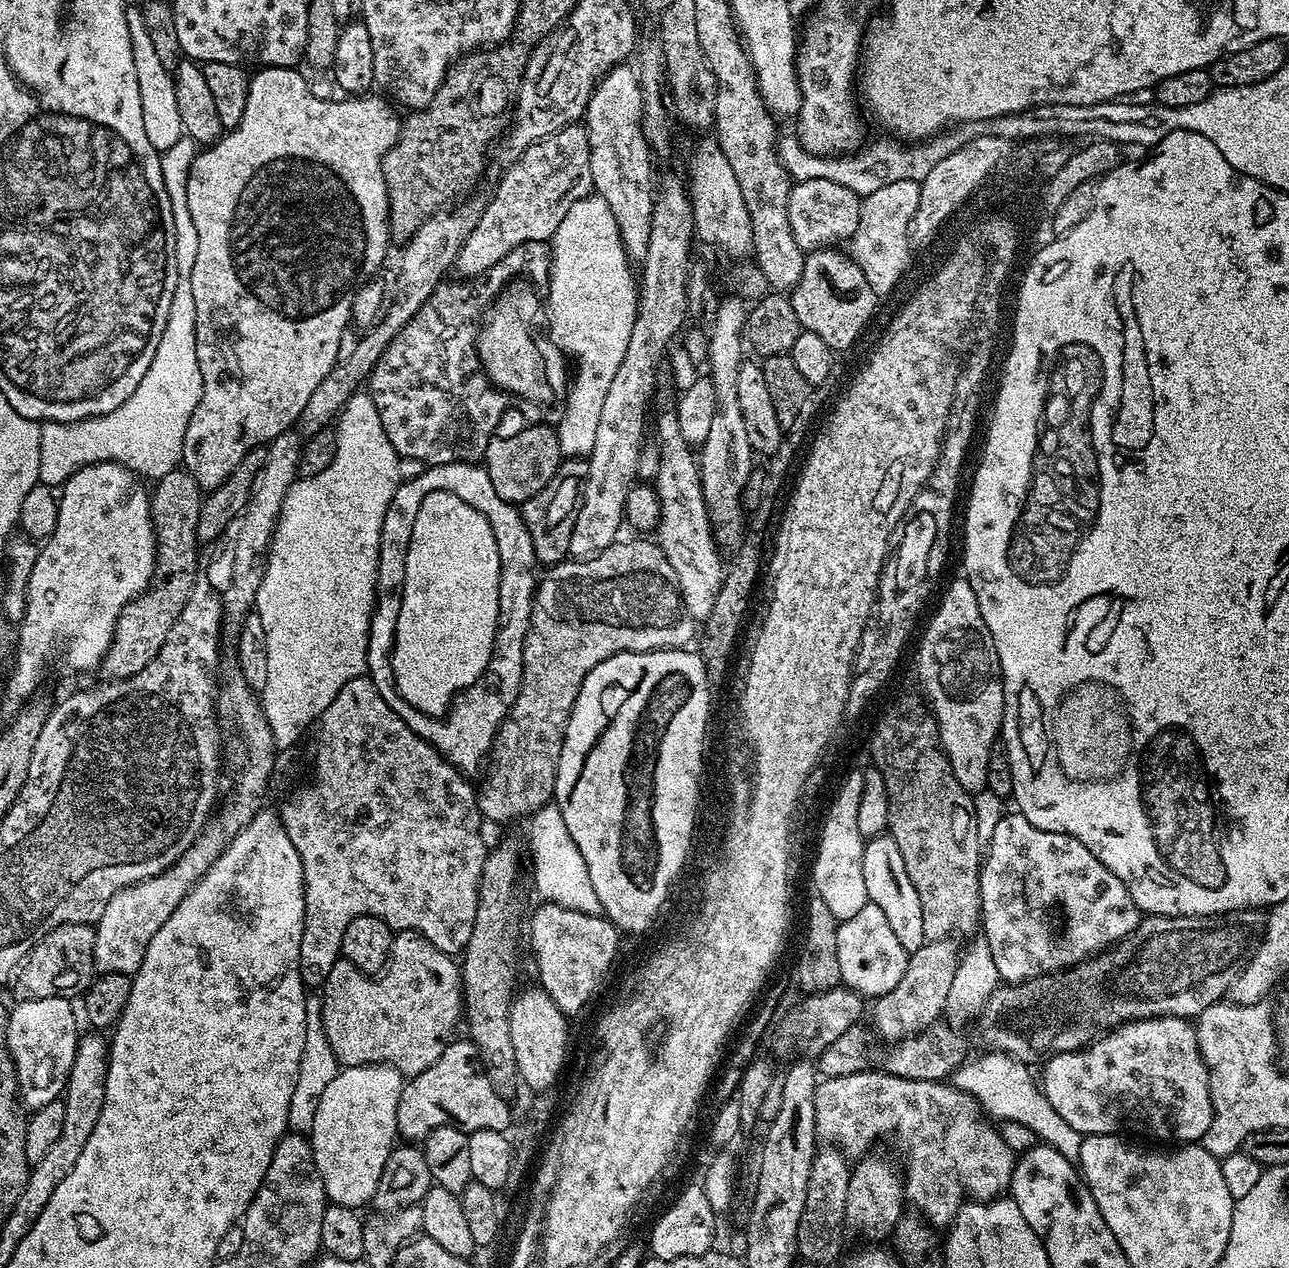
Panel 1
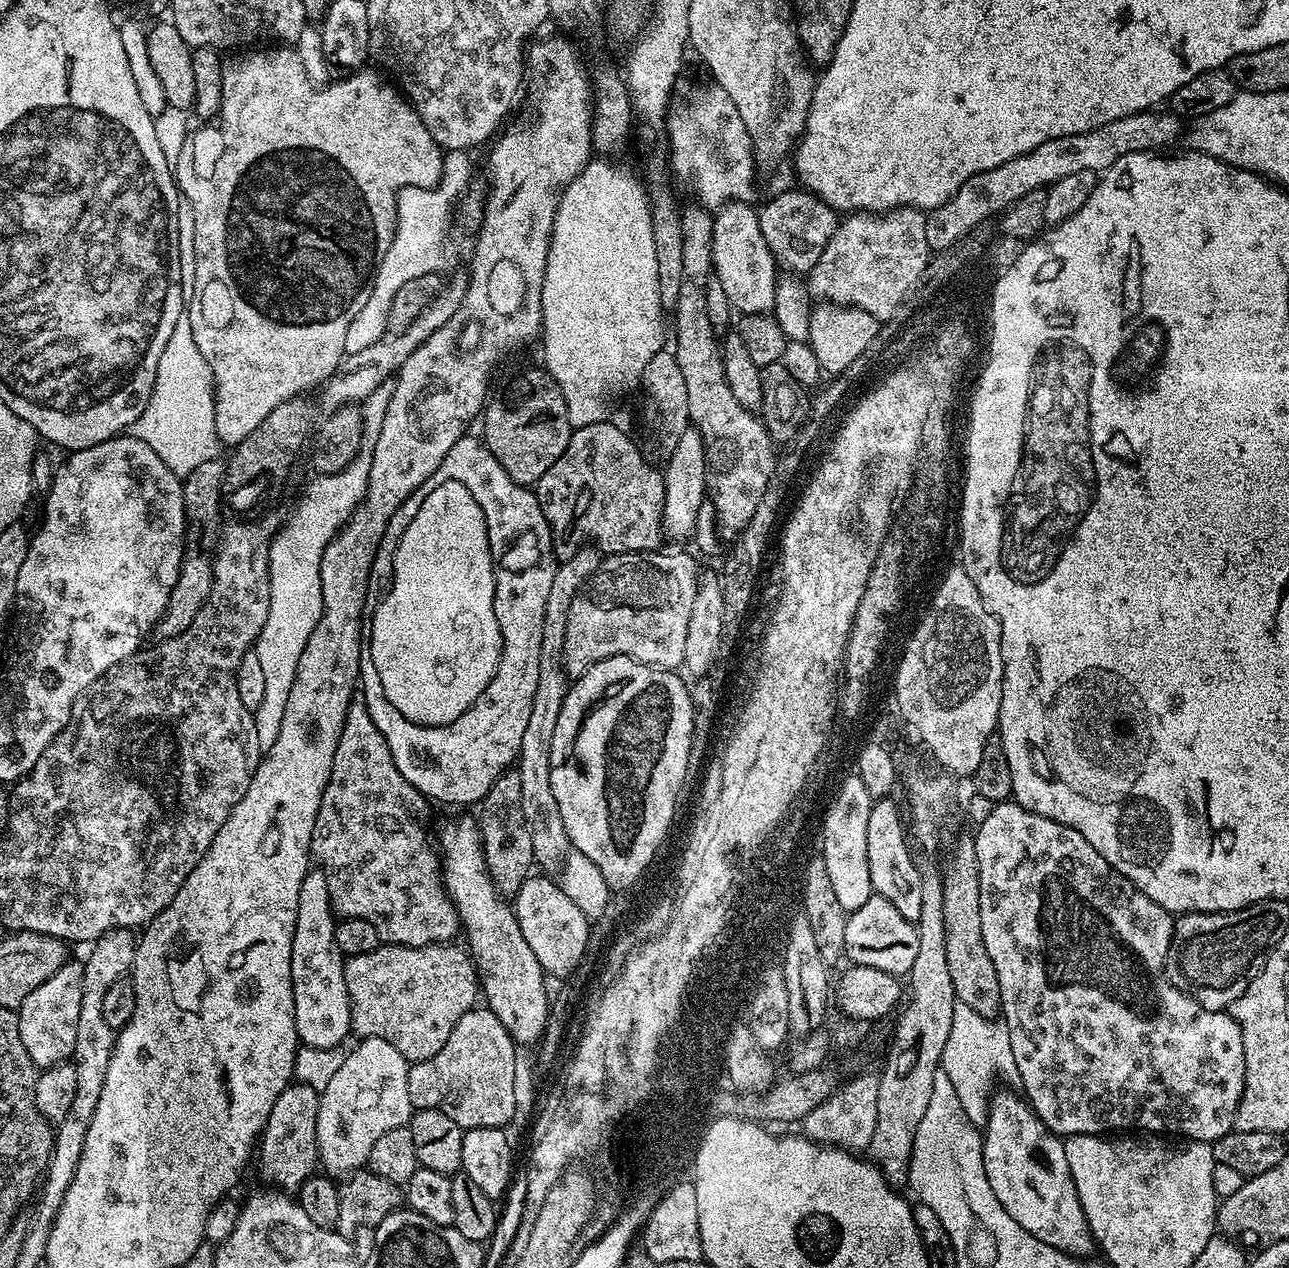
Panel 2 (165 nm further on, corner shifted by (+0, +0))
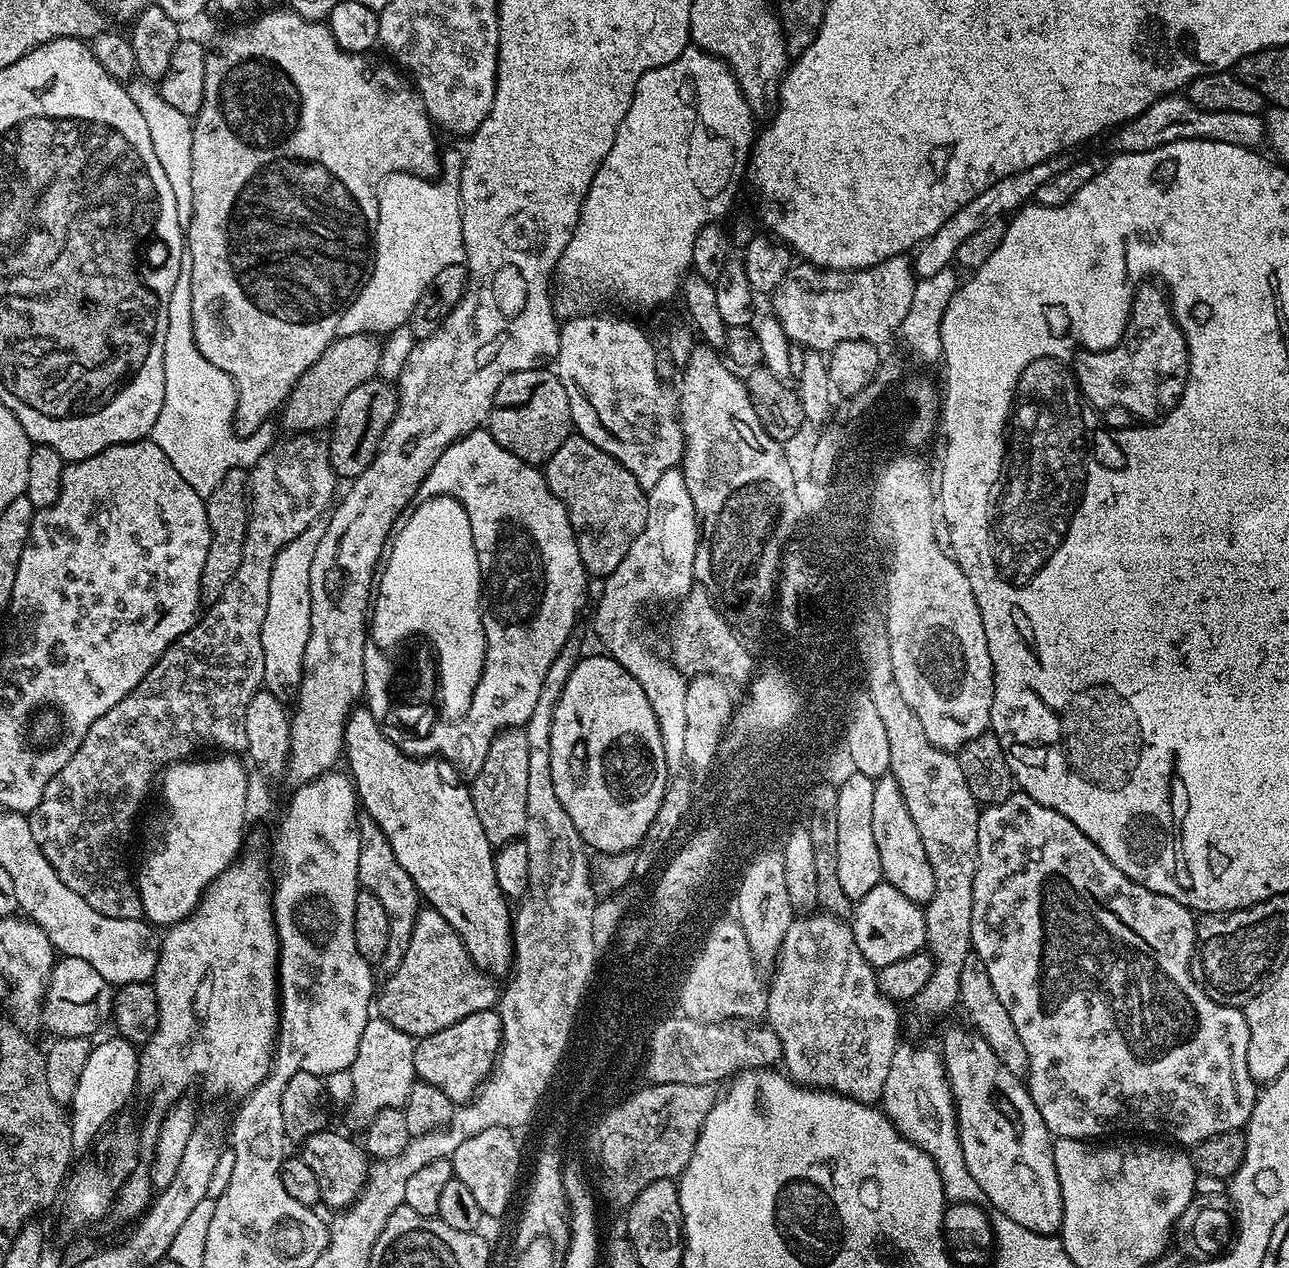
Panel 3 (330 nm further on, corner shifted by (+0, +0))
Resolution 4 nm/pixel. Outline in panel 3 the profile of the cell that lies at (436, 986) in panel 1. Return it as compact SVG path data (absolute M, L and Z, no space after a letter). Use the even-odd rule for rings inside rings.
M424 906L414 922L414 930L410 934L410 942L406 946L406 954L398 966L398 970L388 972L388 981L384 989L378 992L378 1008L380 1004L379 1019L390 1022L398 1030L402 1030L407 1036L419 1038L429 1036L438 1030L446 1030L446 1026L454 1026L462 1018L466 1018L475 1012L487 1012L497 1003L498 988L495 988L493 977L482 974L480 969L472 963L468 957L468 951L464 949L464 943L458 938L458 934L438 914L438 910Z

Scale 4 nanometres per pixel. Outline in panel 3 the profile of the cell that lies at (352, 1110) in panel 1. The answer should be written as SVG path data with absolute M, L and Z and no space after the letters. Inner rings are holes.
M369 1019L366 1030L362 1030L362 1042L358 1042L358 1054L351 1066L353 1096L350 1109L354 1115L371 1118L387 1108L404 1107L413 1084L418 1080L414 1070L415 1049L413 1037L390 1026L390 1022Z

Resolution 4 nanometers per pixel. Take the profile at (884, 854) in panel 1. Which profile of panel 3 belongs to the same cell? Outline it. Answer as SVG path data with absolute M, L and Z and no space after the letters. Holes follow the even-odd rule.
M891 774L879 776L874 786L874 846L878 846L878 862L883 883L894 886L901 894L906 894L910 902L924 906L934 894L934 872L930 870L930 860L922 847L922 838L918 835L918 826L906 810L902 790Z

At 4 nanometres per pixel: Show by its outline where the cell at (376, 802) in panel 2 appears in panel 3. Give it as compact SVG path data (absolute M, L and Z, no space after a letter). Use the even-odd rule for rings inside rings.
M366 814L358 820L360 829L360 853L358 854L358 878L360 887L365 892L374 894L382 907L386 909L386 918L390 918L390 942L386 946L382 964L388 972L398 970L402 958L406 954L406 946L410 942L410 934L414 930L414 922L422 907L420 891L414 886L410 874L402 870L398 858L394 858L394 850L382 834L382 830Z

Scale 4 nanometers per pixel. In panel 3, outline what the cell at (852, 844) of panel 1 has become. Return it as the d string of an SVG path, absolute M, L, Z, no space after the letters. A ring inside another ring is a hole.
M852 770L850 778L842 783L841 788L836 795L838 808L837 826L837 852L838 852L838 882L842 886L842 891L846 898L853 902L862 899L874 886L881 883L880 863L878 862L878 846L874 846L874 825L873 825L873 807L874 807L874 786L875 780L871 780L866 774Z

